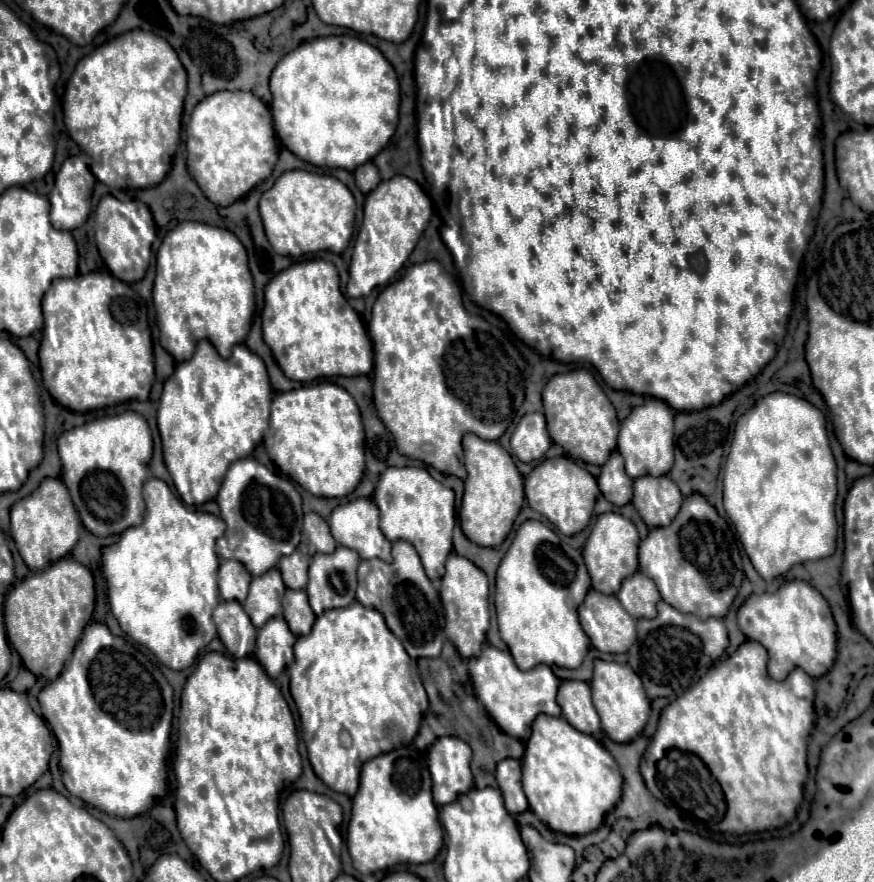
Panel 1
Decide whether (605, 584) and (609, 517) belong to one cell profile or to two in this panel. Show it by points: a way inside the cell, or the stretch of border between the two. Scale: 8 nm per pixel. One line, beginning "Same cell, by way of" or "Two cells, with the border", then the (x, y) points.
Same cell, by way of (608, 578), (597, 540)

